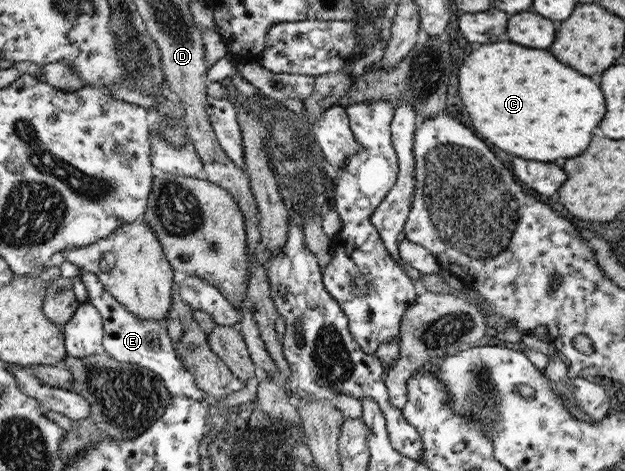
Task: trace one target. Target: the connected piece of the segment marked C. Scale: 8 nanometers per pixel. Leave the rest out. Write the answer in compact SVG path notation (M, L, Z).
M493 43L475 49L459 69L459 95L481 139L529 161L553 163L581 155L593 137L593 129L599 127L605 115L605 99L593 79L559 63L545 49L529 49L517 43Z

